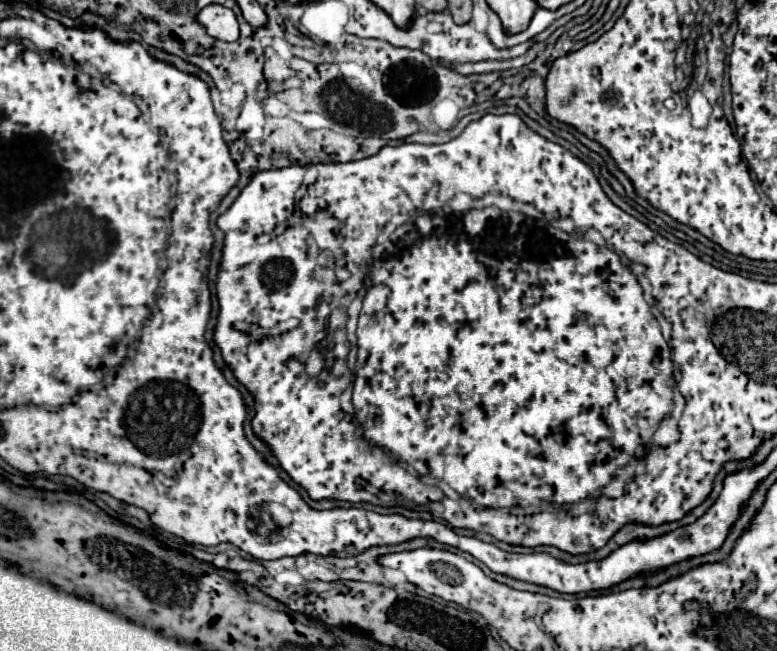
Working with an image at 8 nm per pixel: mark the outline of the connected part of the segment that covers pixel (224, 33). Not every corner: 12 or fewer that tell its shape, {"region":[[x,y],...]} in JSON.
{"region":[[222,5],[204,7],[196,21],[210,37],[236,41],[236,15]]}

